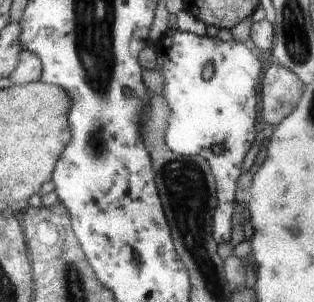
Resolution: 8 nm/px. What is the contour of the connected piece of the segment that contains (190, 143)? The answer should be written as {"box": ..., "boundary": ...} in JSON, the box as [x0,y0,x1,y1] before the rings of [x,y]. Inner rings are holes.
{"box":[156,30,263,244],"boundary":[[[168,30],[156,43],[157,50],[163,54],[163,96],[169,104],[169,126],[167,126],[166,144],[176,154],[184,157],[201,156],[212,167],[218,187],[218,204],[212,219],[213,236],[218,244],[231,242],[233,234],[233,210],[235,210],[235,190],[239,184],[239,176],[243,173],[245,156],[251,152],[257,136],[257,114],[259,114],[259,78],[263,74],[263,66],[259,55],[251,52],[243,43],[235,40],[223,41],[218,37],[197,36],[191,32]],[[207,64],[213,65],[213,76],[209,80],[203,78],[203,70]],[[213,146],[223,147],[222,154],[213,154]]]}

